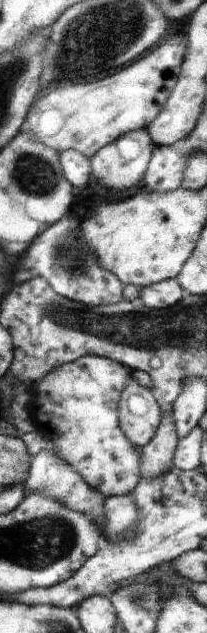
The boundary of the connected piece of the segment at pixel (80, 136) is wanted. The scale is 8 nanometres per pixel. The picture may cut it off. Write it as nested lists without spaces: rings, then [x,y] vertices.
[[[187,30],[171,33],[155,47],[154,52],[148,52],[138,62],[130,63],[129,67],[124,67],[118,74],[100,82],[80,82],[78,86],[66,82],[56,85],[54,90],[41,92],[29,109],[24,129],[54,150],[61,152],[76,149],[89,159],[126,133],[146,129],[161,114],[179,81],[189,48],[187,34]]]

